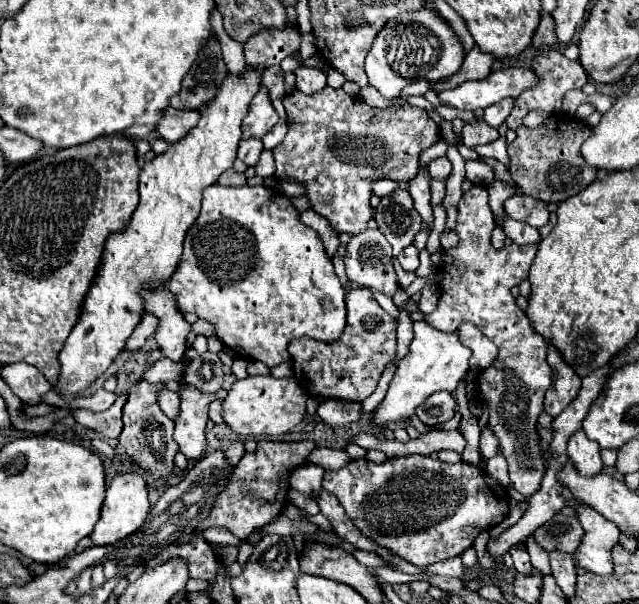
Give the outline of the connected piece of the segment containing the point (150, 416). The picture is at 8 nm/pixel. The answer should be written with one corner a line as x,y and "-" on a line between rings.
144,380
130,388
128,402
124,406
124,430
120,434
120,446
124,448
128,460
134,466
146,470
152,480
170,480
176,466
174,456
180,452
180,448
172,440
174,422
156,406
156,390
160,388
164,388
160,382
150,384

